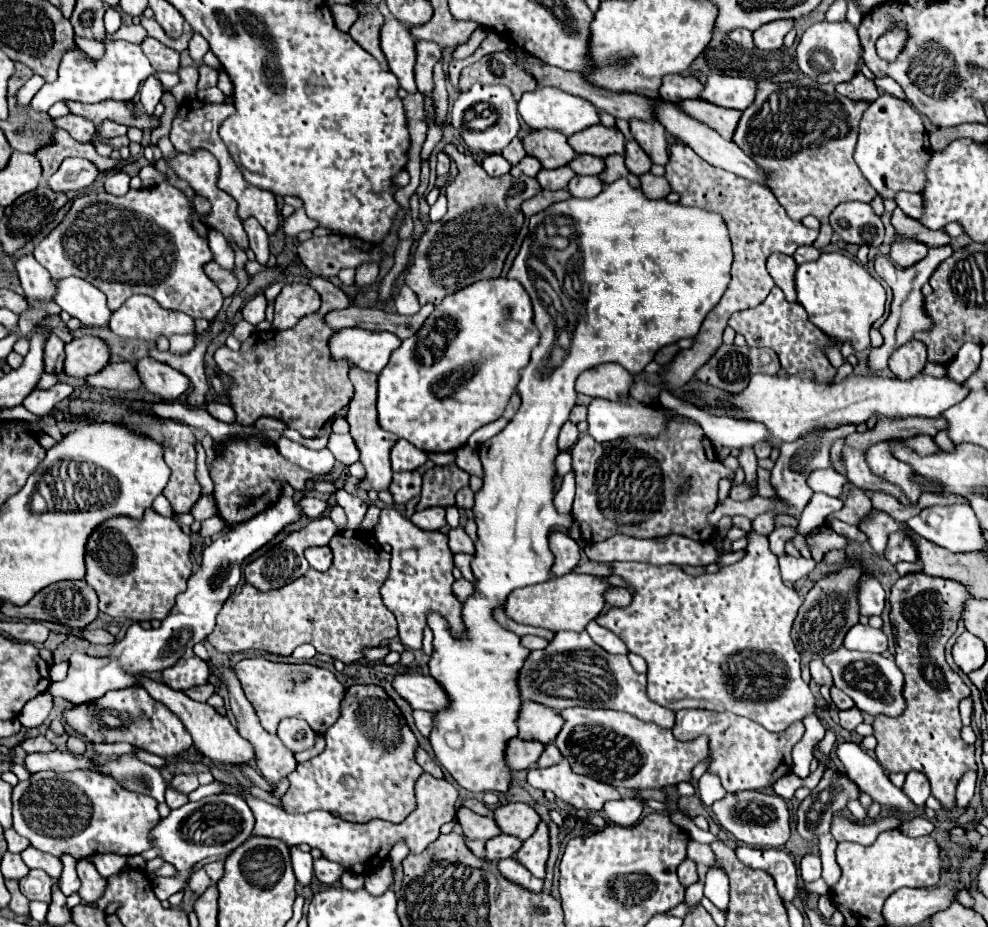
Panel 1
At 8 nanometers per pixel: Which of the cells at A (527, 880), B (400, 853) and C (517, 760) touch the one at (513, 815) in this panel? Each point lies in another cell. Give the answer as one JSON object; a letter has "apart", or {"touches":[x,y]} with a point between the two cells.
{"A":"apart","B":"apart","C":"apart"}

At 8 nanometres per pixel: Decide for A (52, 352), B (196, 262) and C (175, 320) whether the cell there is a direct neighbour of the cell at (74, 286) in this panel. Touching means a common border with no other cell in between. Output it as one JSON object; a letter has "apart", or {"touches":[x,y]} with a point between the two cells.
{"A":"apart","B":{"touches":[93,285]},"C":{"touches":[110,319]}}

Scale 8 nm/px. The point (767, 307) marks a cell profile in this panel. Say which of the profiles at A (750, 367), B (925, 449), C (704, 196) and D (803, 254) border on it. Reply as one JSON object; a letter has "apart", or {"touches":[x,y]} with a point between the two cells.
{"A":{"touches":[767,347]},"B":"apart","C":{"touches":[750,307]},"D":"apart"}

